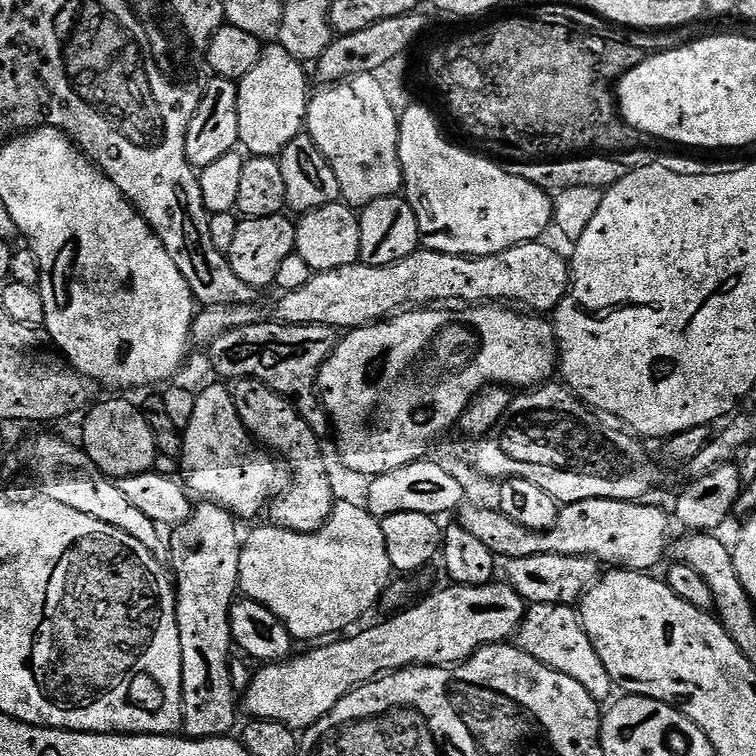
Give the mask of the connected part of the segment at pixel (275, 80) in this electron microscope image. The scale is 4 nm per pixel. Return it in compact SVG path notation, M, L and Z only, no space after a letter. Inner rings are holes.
M272 42L263 47L259 62L254 70L243 76L237 83L238 88L238 130L239 145L251 156L275 156L285 148L294 137L301 135L305 129L308 117L308 80L303 70L303 63L296 60L292 54L278 42Z

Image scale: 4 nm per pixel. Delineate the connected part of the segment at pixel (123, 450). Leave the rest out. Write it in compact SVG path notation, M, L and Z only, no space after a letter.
M104 400L101 404L94 404L87 409L89 412L84 420L82 441L84 453L90 462L113 478L153 471L155 464L152 463L158 460L158 453L150 422L146 422L143 411L128 400Z

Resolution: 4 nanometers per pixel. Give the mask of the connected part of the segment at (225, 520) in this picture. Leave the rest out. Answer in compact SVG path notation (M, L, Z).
M200 502L193 507L190 518L180 524L170 536L170 572L176 589L176 621L178 638L182 642L182 732L187 739L205 740L227 736L236 724L238 691L232 683L231 666L234 653L230 610L238 596L240 575L238 562L242 547L242 532L236 529L237 517L222 506Z

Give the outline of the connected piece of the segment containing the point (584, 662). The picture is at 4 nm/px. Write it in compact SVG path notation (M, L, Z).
M533 604L524 613L524 621L514 637L514 643L530 658L550 666L550 670L558 670L558 674L566 674L566 678L574 678L574 682L582 682L586 694L598 702L613 699L614 685L606 666L602 666L602 658L598 658L598 650L594 650L594 642L590 642L590 634L580 621L580 613L571 604Z

